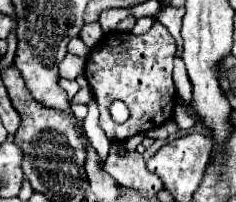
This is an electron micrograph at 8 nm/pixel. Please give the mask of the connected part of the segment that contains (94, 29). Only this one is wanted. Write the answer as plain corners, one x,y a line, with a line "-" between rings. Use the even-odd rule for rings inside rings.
94,22
91,24
85,24
79,33
79,37
88,47
92,48
96,43
99,43
102,40
104,33
100,24

